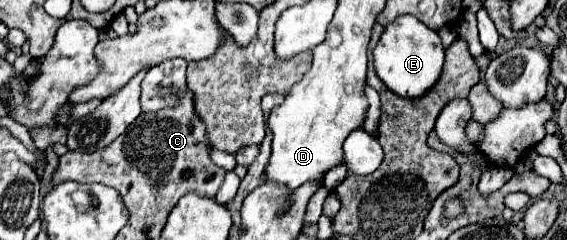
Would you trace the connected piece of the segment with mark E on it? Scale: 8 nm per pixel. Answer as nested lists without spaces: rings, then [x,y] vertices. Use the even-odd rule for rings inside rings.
[[[400,16],[386,26],[374,48],[374,68],[378,78],[394,94],[414,100],[424,96],[440,78],[444,66],[444,48],[438,32],[428,28],[416,16]]]

